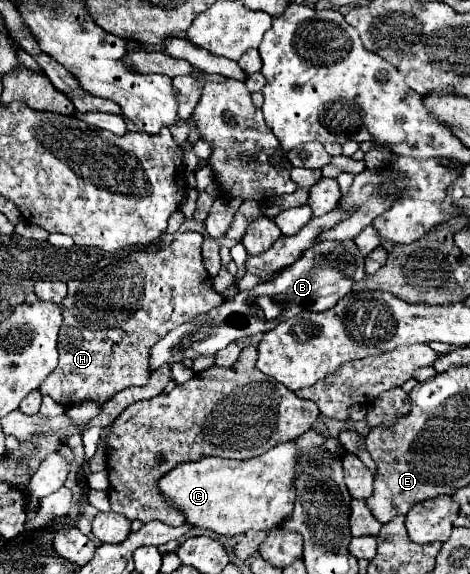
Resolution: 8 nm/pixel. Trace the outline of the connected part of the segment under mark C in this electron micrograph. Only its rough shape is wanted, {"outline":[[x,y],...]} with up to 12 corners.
{"outline":[[295,442],[161,476],[187,524],[271,530],[295,502]]}

